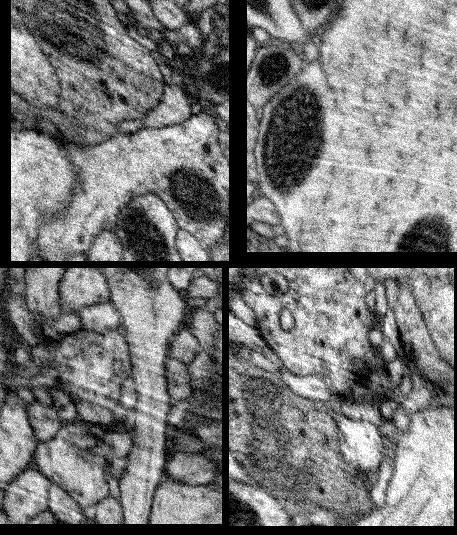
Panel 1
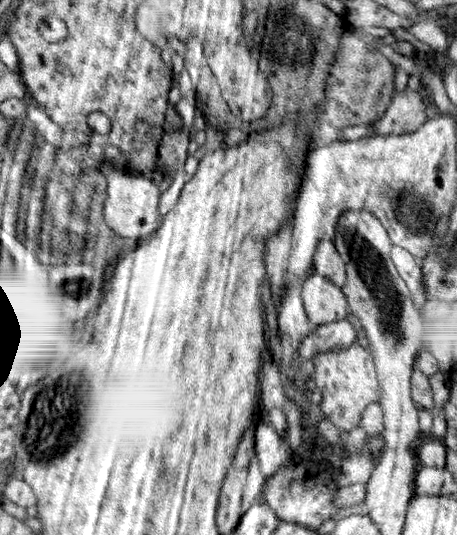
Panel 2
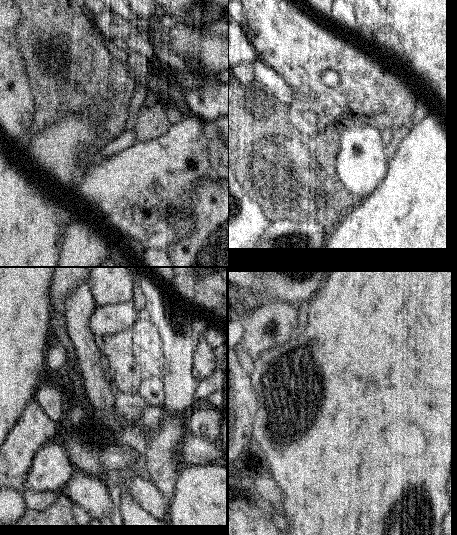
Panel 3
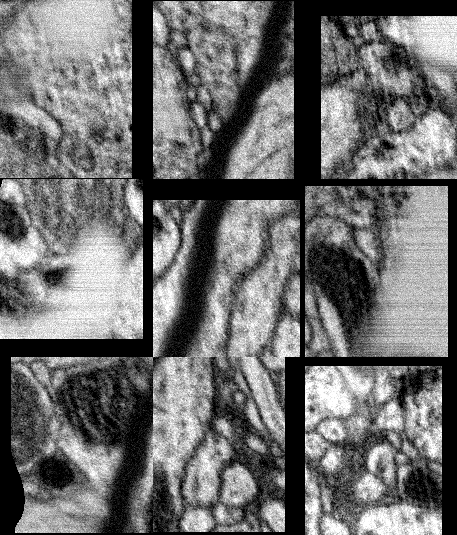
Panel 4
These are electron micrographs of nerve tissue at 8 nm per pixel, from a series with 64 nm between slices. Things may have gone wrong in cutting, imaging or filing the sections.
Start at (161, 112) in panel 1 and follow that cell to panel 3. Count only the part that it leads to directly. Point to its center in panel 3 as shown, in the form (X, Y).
(150, 122)

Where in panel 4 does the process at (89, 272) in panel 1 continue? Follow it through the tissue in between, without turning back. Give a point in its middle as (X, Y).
(292, 342)

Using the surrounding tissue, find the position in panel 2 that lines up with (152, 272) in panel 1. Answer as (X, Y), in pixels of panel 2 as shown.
(386, 292)

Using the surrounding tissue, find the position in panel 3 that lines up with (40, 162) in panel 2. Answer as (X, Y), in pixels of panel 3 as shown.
(278, 121)

